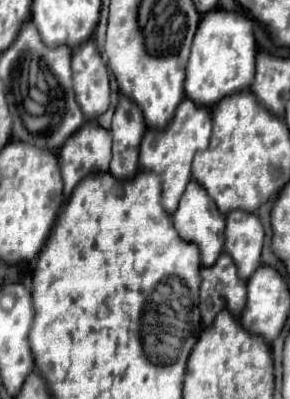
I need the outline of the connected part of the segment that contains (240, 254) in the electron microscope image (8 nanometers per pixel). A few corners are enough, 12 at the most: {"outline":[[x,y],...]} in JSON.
{"outline":[[227,213],[225,251],[239,277],[259,267],[263,225],[255,213]]}

